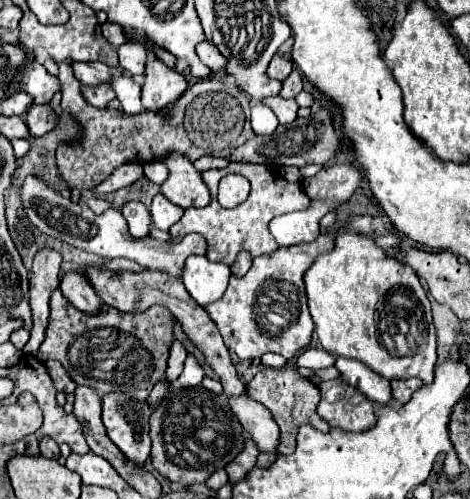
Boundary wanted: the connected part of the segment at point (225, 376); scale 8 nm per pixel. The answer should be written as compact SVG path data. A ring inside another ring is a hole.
M91 263L91 265L83 265L79 267L79 271L83 271L91 283L91 287L95 289L95 293L99 295L101 303L107 307L115 307L119 311L139 311L139 309L149 309L155 303L161 303L165 307L171 309L171 313L177 317L177 321L181 323L183 333L189 337L189 341L205 355L205 361L209 367L213 367L213 371L219 375L219 381L225 389L225 397L229 395L241 395L245 391L243 383L237 377L235 365L231 363L229 357L229 349L225 347L215 323L209 319L207 311L185 291L183 283L179 279L173 279L171 275L163 273L163 271L143 271L143 273L133 273L133 271L111 271L111 269L103 269L105 263Z

